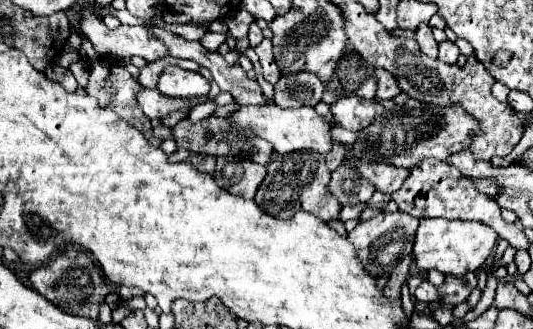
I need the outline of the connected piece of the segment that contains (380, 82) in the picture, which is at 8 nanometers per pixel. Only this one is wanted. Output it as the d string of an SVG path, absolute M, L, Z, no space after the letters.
M375 69L373 77L377 79L377 93L375 93L375 97L379 97L379 99L393 99L395 95L401 93L397 83L393 83L393 75L389 75L389 71Z

